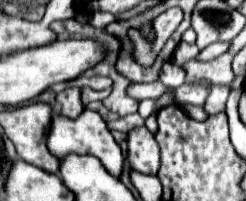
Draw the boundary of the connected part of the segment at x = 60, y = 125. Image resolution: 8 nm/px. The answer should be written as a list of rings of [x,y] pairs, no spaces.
[[[94,110],[82,112],[76,120],[54,114],[50,134],[48,134],[48,150],[60,160],[66,158],[68,154],[92,154],[92,156],[100,158],[102,164],[108,168],[108,172],[112,172],[112,176],[116,176],[116,178],[120,178],[122,168],[124,168],[124,156],[122,156],[120,144],[114,140],[112,132],[108,130],[106,122],[100,118],[100,114]]]

